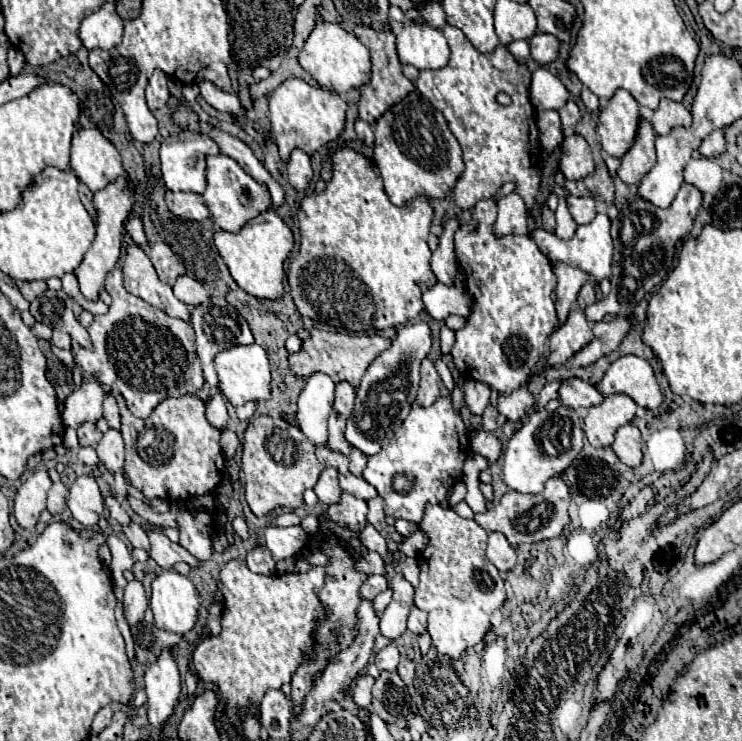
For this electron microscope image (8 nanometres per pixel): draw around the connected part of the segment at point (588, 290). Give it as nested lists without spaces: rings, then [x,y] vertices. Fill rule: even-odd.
[[[590,282],[584,284],[584,288],[580,290],[578,294],[578,306],[580,308],[586,308],[588,304],[594,304],[596,302],[596,292],[594,292],[594,286]]]

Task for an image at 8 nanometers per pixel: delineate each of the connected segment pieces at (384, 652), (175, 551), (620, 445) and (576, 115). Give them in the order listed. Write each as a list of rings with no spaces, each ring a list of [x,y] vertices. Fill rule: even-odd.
[[[390,642],[388,646],[384,646],[384,648],[376,654],[374,664],[378,666],[378,670],[396,670],[398,658],[400,658],[400,652],[398,652],[396,644]]]
[[[150,530],[148,538],[150,538],[150,558],[154,558],[162,568],[168,570],[176,562],[188,562],[192,568],[198,566],[198,560],[188,550],[184,550],[180,544],[170,542],[166,534],[158,530]]]
[[[626,424],[622,426],[616,436],[614,436],[614,444],[612,450],[616,452],[616,456],[630,468],[640,466],[642,462],[642,440],[640,440],[640,430],[634,424]]]
[[[568,100],[568,102],[558,110],[558,114],[560,114],[560,118],[562,118],[562,126],[564,126],[564,128],[574,128],[574,124],[580,120],[580,110],[578,110],[578,106],[576,106],[572,100]]]

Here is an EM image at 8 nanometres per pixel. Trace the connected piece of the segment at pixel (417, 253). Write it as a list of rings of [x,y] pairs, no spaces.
[[[344,146],[332,152],[332,180],[322,194],[310,194],[300,202],[300,252],[288,266],[290,294],[298,312],[314,322],[348,332],[384,330],[416,318],[422,306],[422,292],[436,284],[430,270],[430,248],[426,244],[434,210],[426,196],[416,196],[404,206],[394,206],[382,186],[380,170],[360,152]]]

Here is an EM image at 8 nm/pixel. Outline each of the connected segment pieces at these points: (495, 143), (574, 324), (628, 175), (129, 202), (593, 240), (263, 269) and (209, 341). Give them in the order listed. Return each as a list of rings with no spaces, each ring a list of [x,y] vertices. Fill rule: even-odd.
[[[444,26],[442,32],[452,50],[450,62],[440,70],[420,72],[416,88],[444,114],[452,134],[462,146],[466,168],[456,180],[454,200],[462,210],[468,210],[478,200],[492,198],[504,182],[516,182],[516,192],[520,192],[530,210],[540,188],[540,144],[536,114],[530,104],[530,70],[502,44],[496,46],[494,52],[482,54],[470,44],[462,30]],[[500,92],[512,98],[512,106],[500,106],[496,102],[496,94]]]
[[[572,308],[566,322],[560,324],[548,336],[548,366],[564,364],[572,358],[582,346],[586,346],[594,338],[586,314],[580,308]]]
[[[640,116],[634,144],[622,156],[622,164],[618,168],[618,176],[622,182],[638,184],[642,176],[652,168],[652,164],[656,162],[654,140],[656,140],[656,132],[652,130],[652,124],[644,116]]]
[[[118,178],[114,184],[108,184],[104,190],[96,192],[92,202],[96,208],[96,240],[92,242],[90,250],[86,252],[82,264],[74,270],[74,274],[80,282],[80,292],[84,294],[84,298],[100,300],[100,294],[104,292],[104,278],[116,266],[122,252],[122,224],[134,206],[134,196],[126,188],[126,180]]]
[[[596,212],[594,220],[590,224],[578,226],[576,234],[564,242],[558,240],[554,234],[547,232],[544,228],[534,228],[532,234],[534,242],[538,244],[538,248],[552,260],[552,262],[566,262],[572,266],[582,268],[584,272],[588,272],[596,282],[600,282],[602,278],[610,276],[610,266],[612,266],[612,236],[610,236],[610,218],[606,212]]]
[[[272,208],[248,220],[248,224],[244,224],[236,234],[218,230],[214,234],[214,244],[224,258],[232,278],[242,290],[256,298],[280,298],[284,294],[284,260],[294,246],[294,236],[286,222]]]
[[[210,298],[204,304],[196,306],[192,312],[192,328],[196,330],[196,354],[200,358],[202,370],[204,370],[204,378],[210,386],[210,392],[218,392],[220,384],[218,384],[218,374],[214,368],[214,358],[218,352],[228,350],[236,344],[254,344],[252,332],[248,328],[248,322],[238,314],[238,310],[226,300],[226,298]]]

